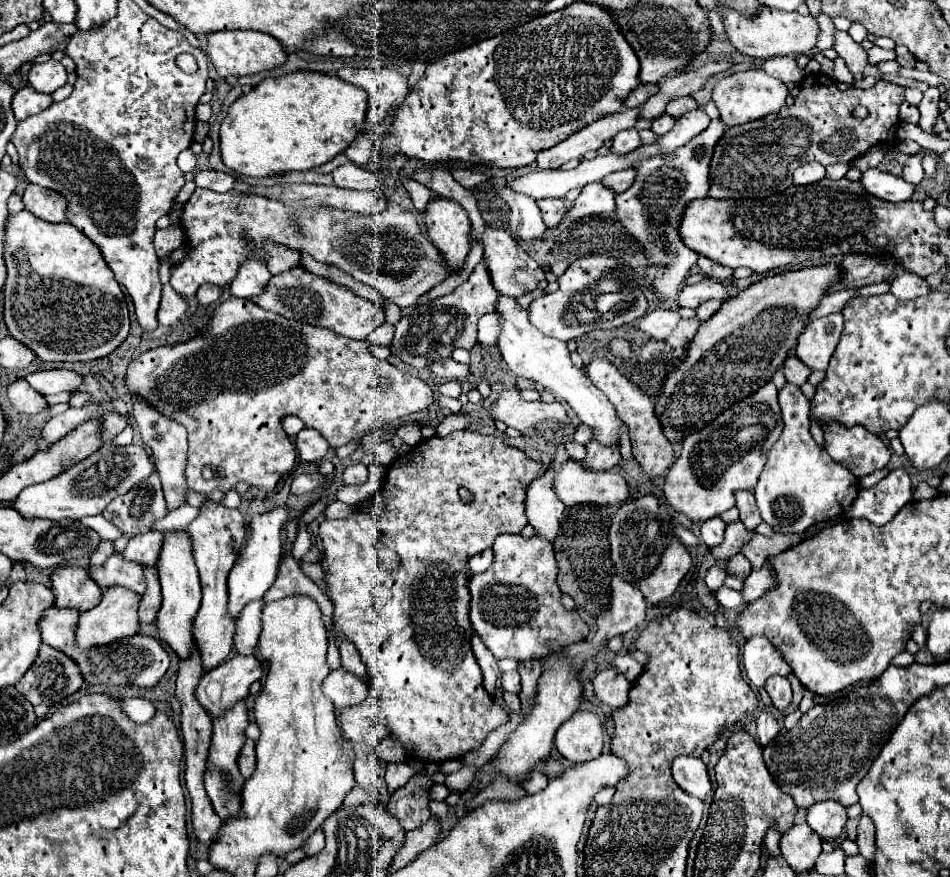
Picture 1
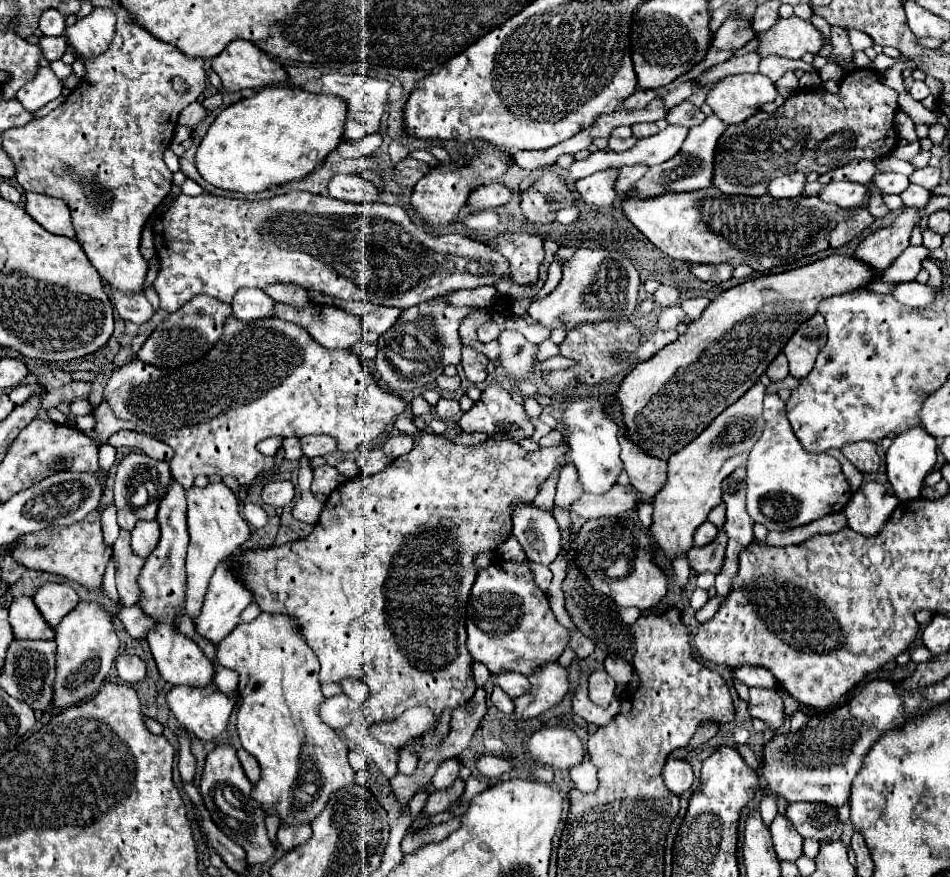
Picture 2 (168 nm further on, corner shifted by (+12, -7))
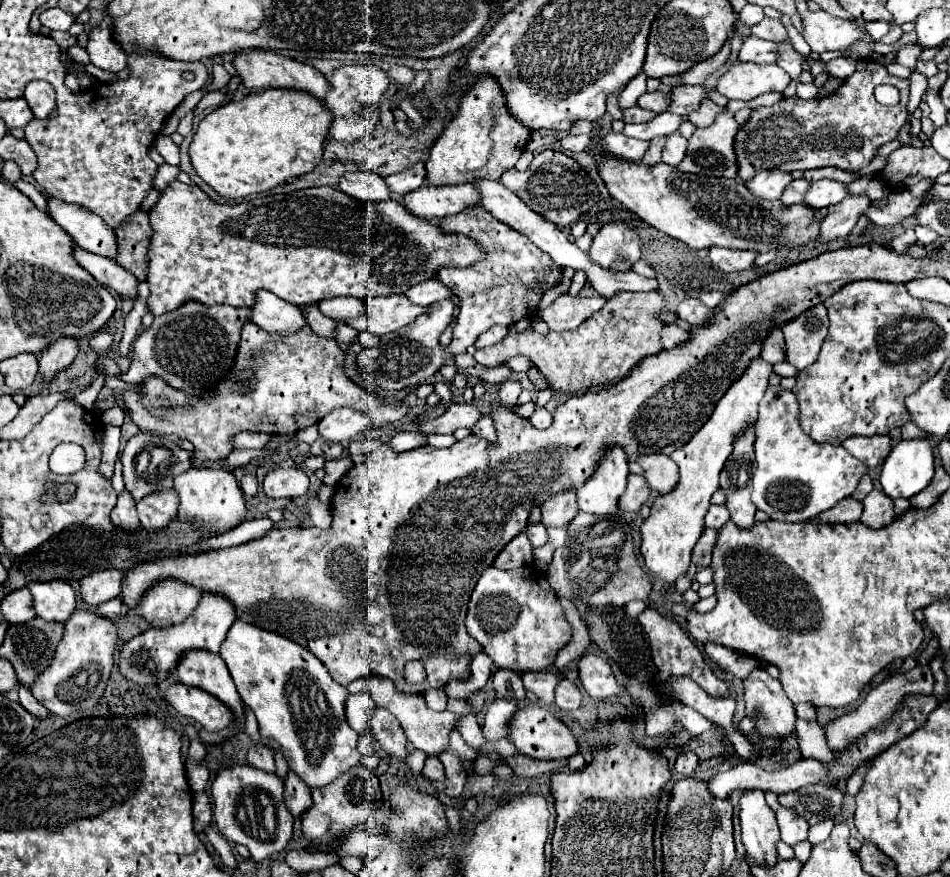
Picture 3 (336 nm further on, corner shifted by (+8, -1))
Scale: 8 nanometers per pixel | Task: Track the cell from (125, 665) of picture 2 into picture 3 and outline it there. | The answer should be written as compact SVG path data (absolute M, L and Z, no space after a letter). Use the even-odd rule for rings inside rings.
M201 596L199 608L195 608L195 612L183 624L177 624L175 628L163 628L163 630L149 628L145 632L133 636L131 640L127 640L119 648L119 652L121 652L119 672L125 680L131 680L139 686L159 684L171 674L171 670L179 664L179 660L185 652L189 652L189 650L209 650L209 652L217 654L233 622L235 622L235 608L233 608L231 602L227 602L223 596ZM139 652L143 652L147 658L145 658L145 664L141 668L135 668L133 658Z

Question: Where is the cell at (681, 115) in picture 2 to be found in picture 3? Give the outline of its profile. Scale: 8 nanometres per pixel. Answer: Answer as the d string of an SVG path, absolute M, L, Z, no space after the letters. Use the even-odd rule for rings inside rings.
M703 100L703 104L699 106L699 112L691 112L691 114L689 114L689 120L691 120L697 128L705 128L705 126L713 124L713 122L715 122L715 116L721 114L721 112L725 112L723 106L717 106L717 104L711 102L711 100Z

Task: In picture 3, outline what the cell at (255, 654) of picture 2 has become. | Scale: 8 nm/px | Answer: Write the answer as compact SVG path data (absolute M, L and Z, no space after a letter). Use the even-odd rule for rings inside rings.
M235 620L233 626L229 628L229 634L221 646L219 656L225 660L243 702L255 712L263 742L267 742L267 746L271 748L277 748L289 762L289 768L299 776L303 776L309 788L327 786L343 772L359 764L361 760L361 754L357 750L359 736L351 730L345 718L345 700L349 692L329 676L323 662L317 660L317 656L311 656L307 648L279 634L271 634L267 630L255 628L253 624Z

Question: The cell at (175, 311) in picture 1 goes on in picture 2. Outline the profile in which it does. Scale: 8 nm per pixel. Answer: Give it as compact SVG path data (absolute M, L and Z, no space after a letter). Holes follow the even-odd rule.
M111 290L111 294L113 294L115 308L123 320L145 324L153 318L155 310L149 304L149 300L145 298L145 294L135 294L135 298L131 298L131 294L115 294L115 290Z

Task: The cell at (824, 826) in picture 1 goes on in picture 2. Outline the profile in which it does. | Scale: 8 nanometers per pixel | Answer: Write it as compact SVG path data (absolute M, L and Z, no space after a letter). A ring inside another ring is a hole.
M819 802L789 804L785 816L803 838L813 838L819 842L829 840L837 828L837 808Z

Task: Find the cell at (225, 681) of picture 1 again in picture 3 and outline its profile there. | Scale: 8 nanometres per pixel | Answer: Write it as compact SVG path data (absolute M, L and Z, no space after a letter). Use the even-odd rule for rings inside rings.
M181 682L171 684L167 688L165 700L183 716L193 718L197 724L201 724L205 730L209 732L217 732L223 730L231 724L231 712L225 704L221 704L219 700L215 700L215 696L185 686Z

